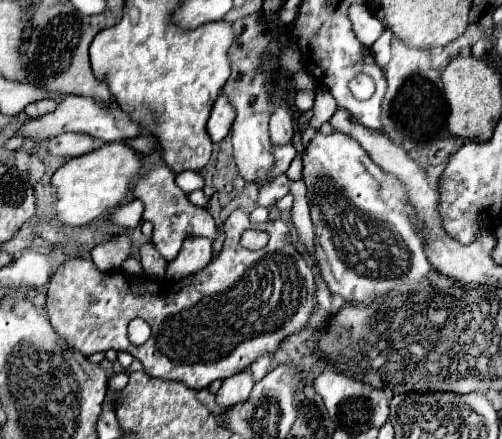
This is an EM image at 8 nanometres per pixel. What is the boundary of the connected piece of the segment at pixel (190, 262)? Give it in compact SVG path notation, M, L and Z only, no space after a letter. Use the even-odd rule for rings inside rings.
M186 237L174 261L168 263L168 279L184 279L186 273L202 271L212 259L212 241L206 237Z

